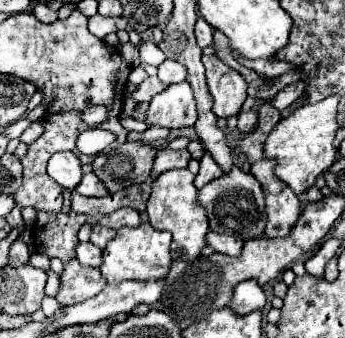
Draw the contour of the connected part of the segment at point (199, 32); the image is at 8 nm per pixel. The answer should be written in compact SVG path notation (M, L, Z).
M203 17L197 19L195 37L197 37L197 45L199 45L201 49L203 49L203 47L209 47L211 41L213 41L213 27L211 27Z

